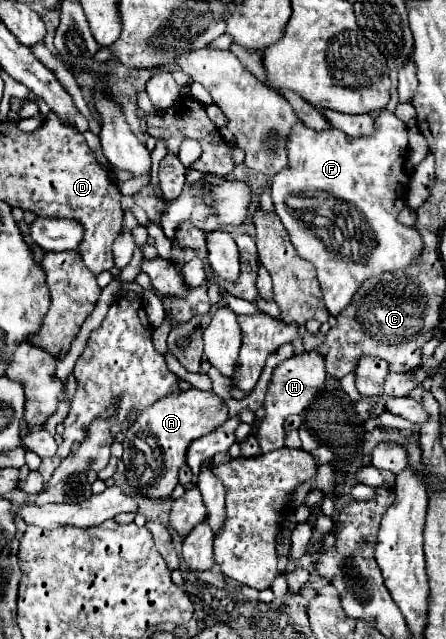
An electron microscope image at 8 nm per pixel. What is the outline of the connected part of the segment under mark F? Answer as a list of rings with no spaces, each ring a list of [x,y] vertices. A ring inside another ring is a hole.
[[[382,111],[374,119],[374,133],[368,137],[348,137],[346,133],[330,127],[330,129],[310,129],[302,123],[294,123],[290,127],[288,137],[288,165],[280,173],[276,173],[272,181],[272,199],[278,217],[282,219],[290,241],[298,255],[310,263],[314,263],[318,271],[318,283],[322,289],[324,303],[330,315],[346,309],[356,293],[356,289],[364,283],[364,279],[396,271],[408,267],[422,249],[422,237],[414,227],[404,227],[398,223],[398,213],[406,207],[404,191],[408,189],[408,175],[404,171],[404,159],[408,151],[408,127],[392,113]],[[340,201],[340,213],[336,213],[334,203]]]

